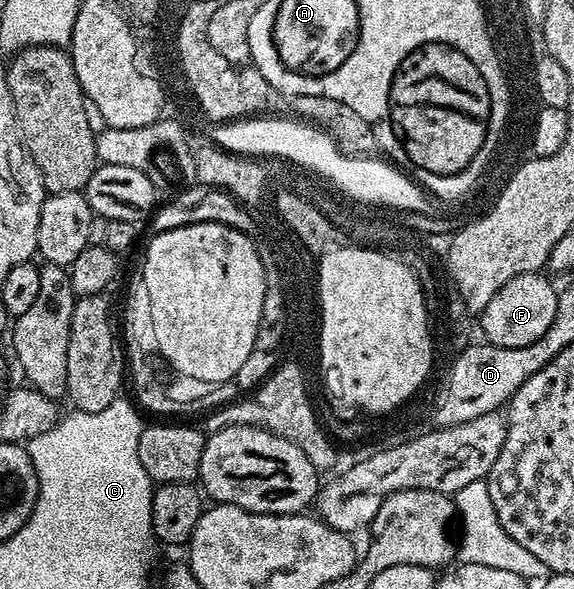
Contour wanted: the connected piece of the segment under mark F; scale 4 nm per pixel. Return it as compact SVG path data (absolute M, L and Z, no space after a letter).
M535 271L522 273L506 281L506 285L502 285L502 289L490 297L490 305L486 305L486 309L481 312L478 322L487 342L503 347L521 347L538 341L538 337L550 329L558 309L558 291L557 288L552 288L547 277L549 278L547 274Z

